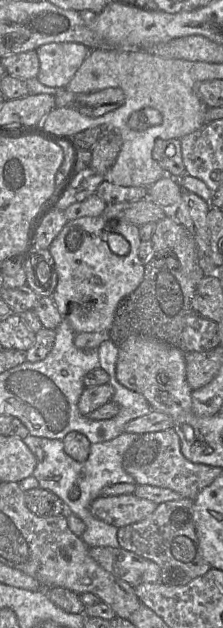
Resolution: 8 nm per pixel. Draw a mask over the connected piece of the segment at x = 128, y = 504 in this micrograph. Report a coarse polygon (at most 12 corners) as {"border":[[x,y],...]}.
{"border":[[134,494],[100,496],[90,511],[121,528],[157,505]]}

